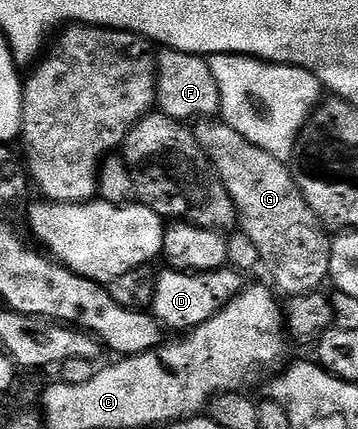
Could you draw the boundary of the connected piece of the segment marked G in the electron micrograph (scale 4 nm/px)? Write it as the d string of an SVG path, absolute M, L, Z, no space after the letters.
M200 121L195 124L194 134L196 140L200 142L200 147L208 155L208 162L211 163L212 170L218 173L222 185L226 185L226 193L230 193L230 197L236 206L236 214L238 216L239 226L242 228L242 233L246 237L250 237L250 241L254 241L254 245L257 246L261 264L263 264L265 268L268 266L268 271L272 274L273 281L271 280L271 282L275 284L281 292L284 290L286 293L285 296L288 297L293 295L309 295L312 291L321 290L321 288L325 286L323 283L326 283L326 280L329 278L328 270L330 269L330 257L332 256L332 239L324 224L320 222L320 218L314 213L314 209L310 209L310 205L306 201L304 194L300 192L300 186L296 184L296 176L293 168L289 166L285 160L266 153L266 149L258 149L258 145L246 141L246 137L242 137L242 133L238 133L238 129L234 129L229 123L223 121Z

